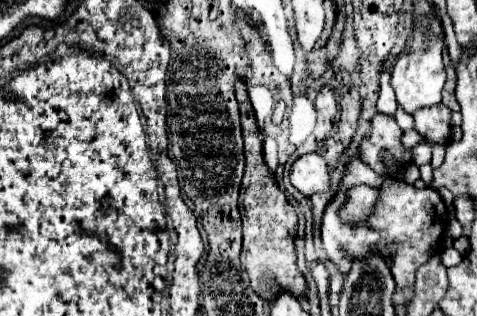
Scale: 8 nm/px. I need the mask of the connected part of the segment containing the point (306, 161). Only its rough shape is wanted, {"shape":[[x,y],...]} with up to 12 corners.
{"shape":[[320,154],[292,164],[292,186],[304,196],[330,190],[330,168]]}

